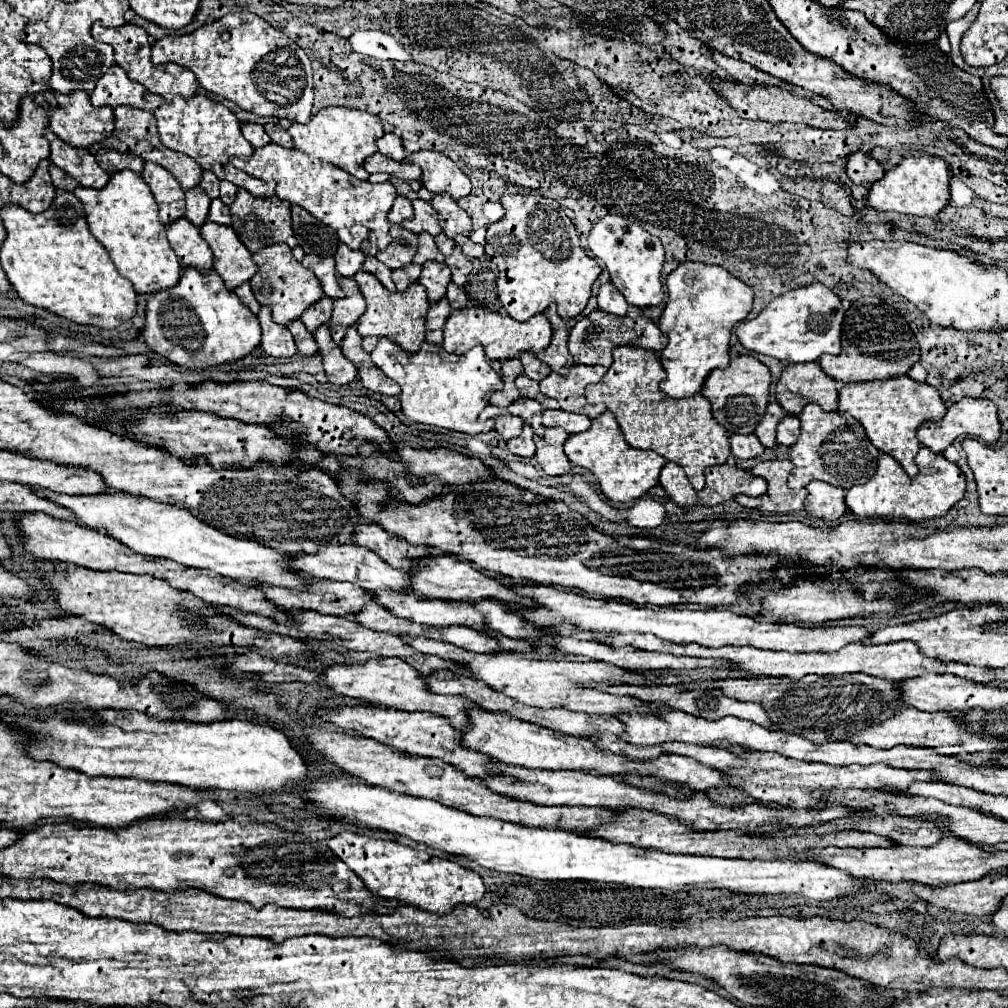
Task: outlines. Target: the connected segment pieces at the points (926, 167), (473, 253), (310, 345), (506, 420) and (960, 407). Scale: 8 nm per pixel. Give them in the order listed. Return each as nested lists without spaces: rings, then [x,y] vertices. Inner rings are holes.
[[[929,154],[907,156],[871,186],[867,202],[871,208],[881,212],[893,210],[915,216],[937,216],[949,202],[949,166],[945,160]]]
[[[459,236],[459,238],[455,238],[455,242],[461,246],[461,250],[463,250],[463,254],[465,256],[469,256],[469,258],[481,258],[483,254],[485,254],[485,248],[483,246],[479,246],[479,244],[473,244],[469,238],[465,238],[465,236]]]
[[[301,320],[291,322],[287,328],[291,330],[291,334],[295,338],[299,354],[303,354],[303,356],[315,356],[317,354],[317,342],[315,342],[313,334],[307,332],[307,328],[305,328],[305,324]]]
[[[499,416],[495,418],[495,430],[501,434],[503,440],[511,440],[511,438],[517,438],[523,430],[523,420],[517,418],[517,416]]]
[[[963,398],[959,402],[955,402],[945,418],[941,422],[925,422],[919,430],[917,430],[917,438],[923,446],[927,446],[931,452],[945,452],[947,446],[951,446],[959,436],[975,436],[979,440],[983,440],[985,444],[995,444],[1001,436],[1001,424],[997,418],[997,408],[991,400],[979,400],[979,398]]]

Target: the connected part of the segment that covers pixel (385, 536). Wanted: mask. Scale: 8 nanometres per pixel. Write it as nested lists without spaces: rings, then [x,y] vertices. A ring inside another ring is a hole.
[[[379,524],[357,526],[357,534],[353,534],[353,544],[375,552],[389,566],[405,572],[415,568],[415,560],[423,560],[427,554],[425,546],[411,546],[403,538],[383,530]]]

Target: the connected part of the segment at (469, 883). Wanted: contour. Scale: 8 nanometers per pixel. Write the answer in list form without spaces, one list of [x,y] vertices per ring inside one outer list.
[[[341,832],[327,842],[327,846],[365,882],[365,886],[381,898],[399,900],[427,912],[445,914],[457,904],[475,904],[485,894],[481,876],[453,860],[419,852],[393,840],[375,840],[369,836]]]

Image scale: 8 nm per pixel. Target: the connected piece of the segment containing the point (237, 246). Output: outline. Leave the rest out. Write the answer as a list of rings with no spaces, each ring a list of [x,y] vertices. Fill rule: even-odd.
[[[205,222],[199,230],[203,240],[213,250],[213,270],[223,278],[227,290],[235,290],[239,284],[251,280],[257,272],[257,264],[251,260],[251,252],[241,244],[229,226]]]

